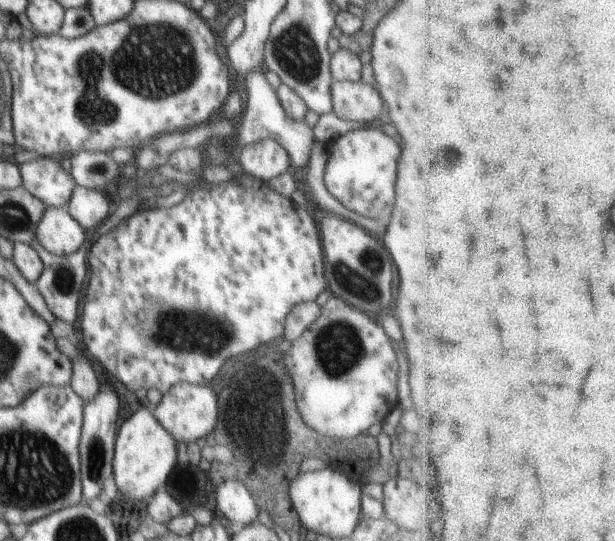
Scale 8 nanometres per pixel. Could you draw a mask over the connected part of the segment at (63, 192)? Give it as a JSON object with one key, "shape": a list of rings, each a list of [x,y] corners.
{"shape":[[[48,157],[20,163],[22,187],[48,206],[66,208],[75,187],[72,175]]]}

